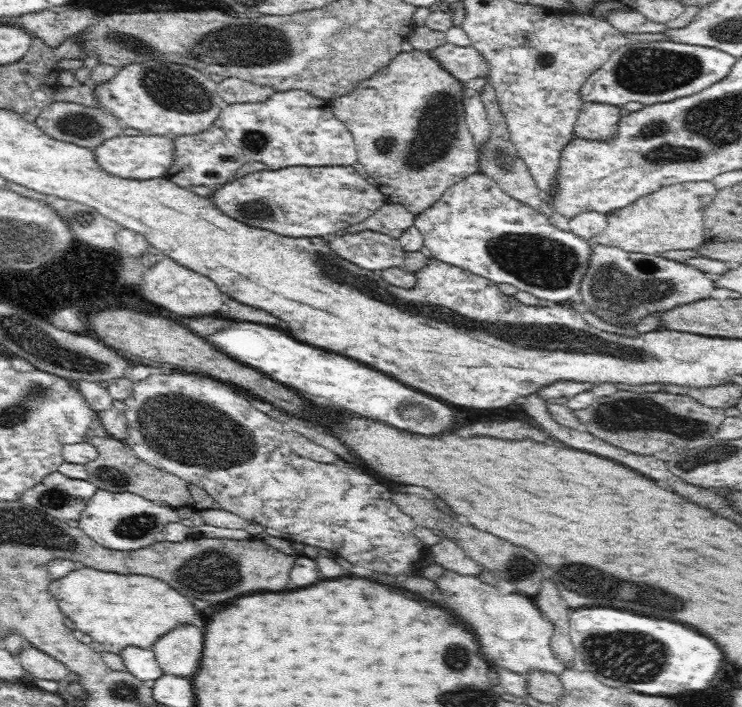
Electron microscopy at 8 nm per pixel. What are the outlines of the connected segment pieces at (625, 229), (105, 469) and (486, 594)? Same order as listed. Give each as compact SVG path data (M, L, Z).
M711 180L662 186L624 208L609 212L607 227L589 239L589 244L607 244L618 250L647 255L696 249L706 242L703 210L717 194L718 190Z
M95 436L88 438L88 442L92 443L97 450L96 460L85 464L89 474L88 481L98 489L112 493L130 492L142 496L145 500L165 504L176 509L195 505L194 498L188 489L189 484L186 481L176 475L161 471L146 463L145 460L138 458L124 441L112 436Z
M447 569L436 584L442 590L442 604L474 630L480 655L486 662L490 660L492 665L521 675L536 670L558 675L568 669L566 661L558 659L550 647L553 624L526 595L518 592L502 594L478 576L464 576Z

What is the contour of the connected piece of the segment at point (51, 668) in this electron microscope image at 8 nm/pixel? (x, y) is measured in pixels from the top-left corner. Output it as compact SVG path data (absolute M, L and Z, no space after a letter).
M24 644L23 649L17 654L17 659L22 668L27 669L36 679L60 681L64 679L69 670L66 665L50 655Z

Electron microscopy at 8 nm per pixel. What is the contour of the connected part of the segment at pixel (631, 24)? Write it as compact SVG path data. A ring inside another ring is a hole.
M630 8L625 10L608 9L604 20L626 34L658 34L667 30L664 24L657 24Z

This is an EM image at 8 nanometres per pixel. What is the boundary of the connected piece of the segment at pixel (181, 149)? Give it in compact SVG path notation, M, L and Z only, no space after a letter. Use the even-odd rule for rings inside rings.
M210 126L206 132L174 137L175 159L166 172L166 178L184 188L191 186L220 187L236 178L236 172L246 162L246 157L231 144L222 128Z

